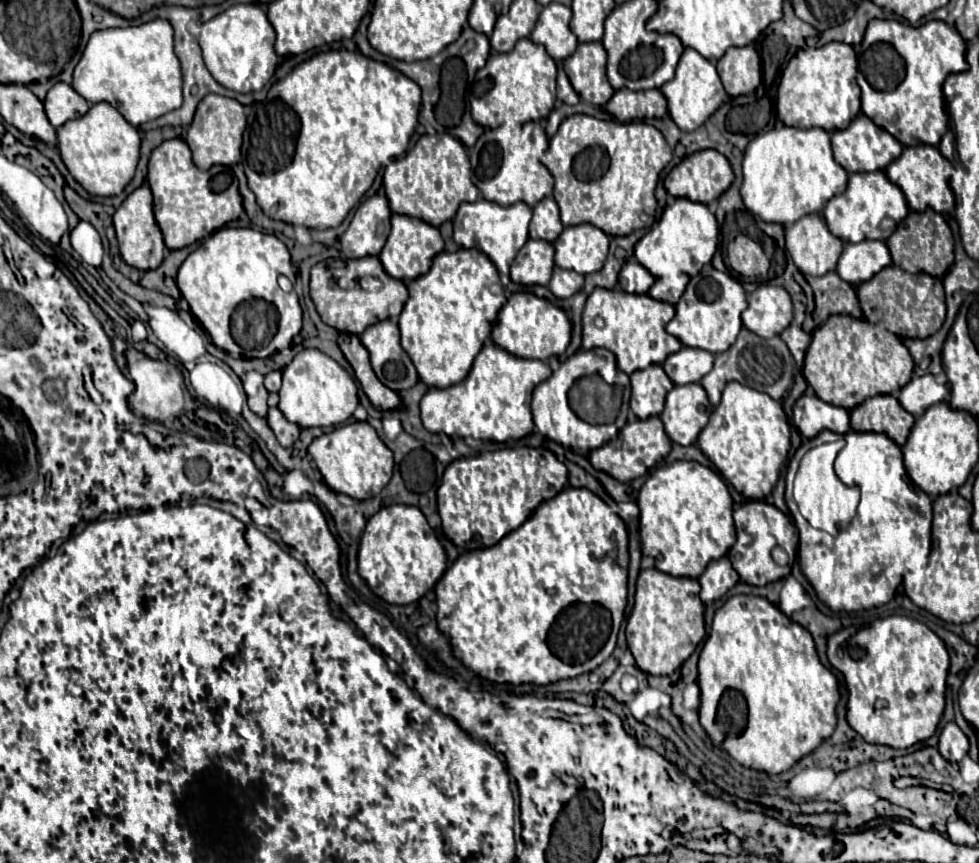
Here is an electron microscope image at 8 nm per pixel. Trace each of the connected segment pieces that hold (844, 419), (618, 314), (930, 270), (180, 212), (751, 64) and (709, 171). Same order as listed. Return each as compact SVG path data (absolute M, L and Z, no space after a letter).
M801 396L793 406L793 424L805 438L817 436L821 430L847 434L849 410L823 402L817 396Z
M595 288L583 310L583 350L607 348L615 354L617 366L625 374L633 374L651 364L663 364L669 354L675 354L681 348L681 342L665 332L665 326L673 316L675 308L671 304L653 300L647 294Z
M927 208L925 212L909 212L909 216L897 226L893 236L887 238L887 248L891 252L893 266L897 266L901 272L907 272L907 274L913 274L913 276L929 274L929 276L933 276L933 280L941 280L941 284L943 284L943 276L947 274L949 266L953 264L953 236L951 236L951 228L947 226L945 218L941 214L937 214L937 212L933 212L931 208Z
M181 138L165 140L151 152L148 162L147 182L155 198L155 220L163 232L165 246L169 250L185 248L193 242L203 240L231 220L237 220L243 212L243 200L233 182L223 192L209 188L211 174L199 170L191 160L191 150Z
M753 46L729 48L729 52L725 52L725 56L717 62L717 72L721 72L721 82L729 96L751 94L761 84L761 58Z
M705 150L705 152L695 152L693 156L687 156L665 178L665 188L667 192L671 192L671 196L687 198L691 202L699 202L705 206L715 202L723 192L727 192L731 184L733 184L733 170L727 158L717 150Z

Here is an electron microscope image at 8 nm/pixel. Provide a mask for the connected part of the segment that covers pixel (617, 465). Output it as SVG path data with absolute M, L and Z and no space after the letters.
M651 416L647 420L635 420L625 424L617 438L613 438L609 444L595 448L589 454L589 462L595 470L607 472L619 482L631 482L639 476L643 476L649 468L653 468L657 462L661 462L671 452L671 440L663 430L663 422L657 416Z

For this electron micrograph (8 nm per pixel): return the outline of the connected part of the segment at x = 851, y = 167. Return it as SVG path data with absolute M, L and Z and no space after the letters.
M865 114L857 116L853 124L845 130L837 130L831 134L831 146L833 146L833 156L835 160L847 170L847 172L875 172L875 170L885 170L887 164L891 164L901 152L903 146L889 136L883 128L877 128Z

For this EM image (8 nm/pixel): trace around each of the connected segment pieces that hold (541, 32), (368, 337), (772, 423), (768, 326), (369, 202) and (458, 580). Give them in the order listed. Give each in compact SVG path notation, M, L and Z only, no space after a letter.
M553 2L543 8L537 26L531 32L531 40L535 44L543 44L555 62L561 62L567 56L571 56L579 44L569 28L569 22L571 8Z
M383 320L369 326L359 338L369 352L373 372L385 386L401 392L419 382L411 358L399 344L399 326L393 320Z
M729 382L723 390L721 404L713 410L697 442L701 452L715 464L721 476L739 494L743 494L746 501L766 501L789 454L790 429L780 401L743 384Z
M759 286L747 302L749 306L741 314L743 326L761 338L781 334L793 320L791 296L781 286Z
M375 194L359 204L349 228L341 236L341 252L347 258L379 256L389 236L391 210L383 194Z
M563 488L559 492L559 496L555 496L553 500L543 502L537 512L533 512L533 516L529 516L529 520L525 520L525 524L521 524L521 528L509 532L509 536L505 536L503 540L499 540L495 546L491 548L483 548L483 550L473 550L473 552L465 552L463 556L459 556L451 568L441 576L441 580L435 586L435 604L437 604L437 626L439 630L449 638L453 654L463 662L463 666L467 666L471 672L483 676L485 680L497 682L497 684L537 684L537 686L547 686L559 680L567 680L567 678L575 678L583 672L591 672L597 666L595 654L605 646L605 642L611 636L613 630L613 622L615 626L621 624L623 614L625 614L625 606L627 606L627 583L628 583L628 564L629 564L629 534L623 520L593 492L589 492L587 488Z

